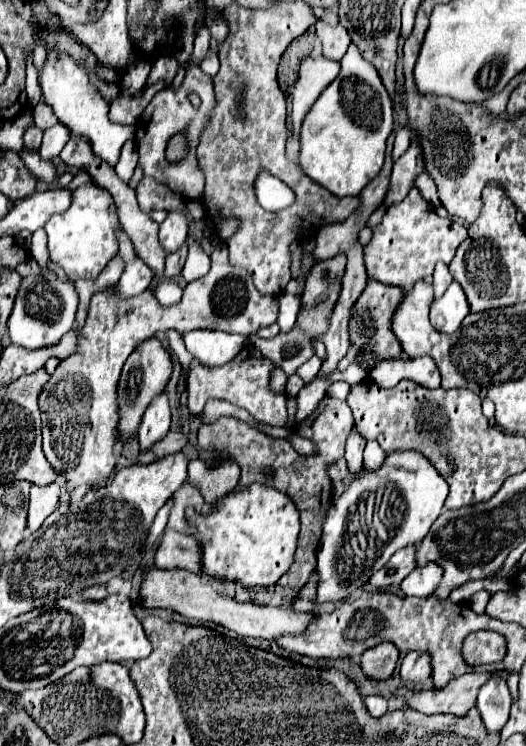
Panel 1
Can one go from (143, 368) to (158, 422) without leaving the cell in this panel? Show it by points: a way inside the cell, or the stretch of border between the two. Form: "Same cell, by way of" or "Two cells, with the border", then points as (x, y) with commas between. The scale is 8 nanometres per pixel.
Two cells, with the border (138, 432), (143, 416), (151, 402), (157, 396), (166, 392)

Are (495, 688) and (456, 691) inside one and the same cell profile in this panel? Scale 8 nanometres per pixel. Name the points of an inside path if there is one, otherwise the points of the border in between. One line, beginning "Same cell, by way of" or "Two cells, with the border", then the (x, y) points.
Two cells, with the border (476, 707), (476, 699), (479, 690), (491, 678), (499, 677), (507, 681)

